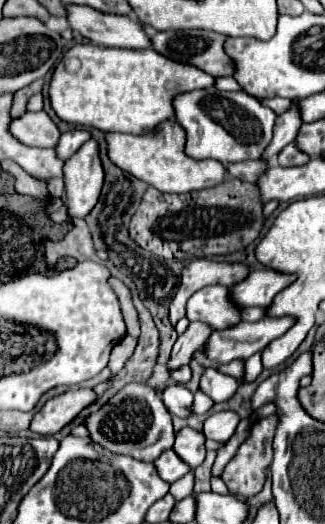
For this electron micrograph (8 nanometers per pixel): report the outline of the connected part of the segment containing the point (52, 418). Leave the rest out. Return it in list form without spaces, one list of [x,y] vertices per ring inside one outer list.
[[[77,388],[77,390],[69,390],[61,396],[53,396],[43,404],[43,408],[39,408],[33,414],[29,430],[43,434],[43,436],[57,434],[93,400],[95,400],[95,394],[89,388]]]

